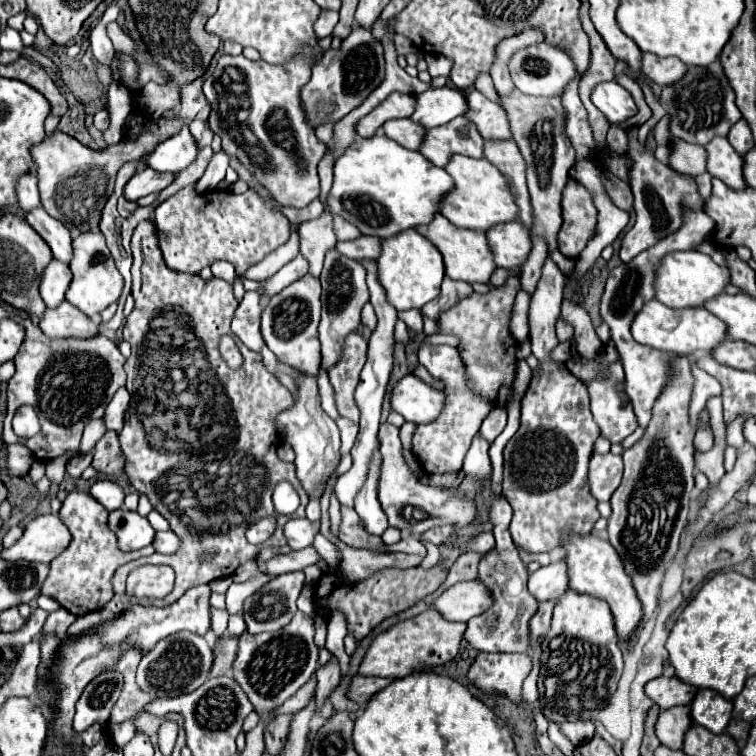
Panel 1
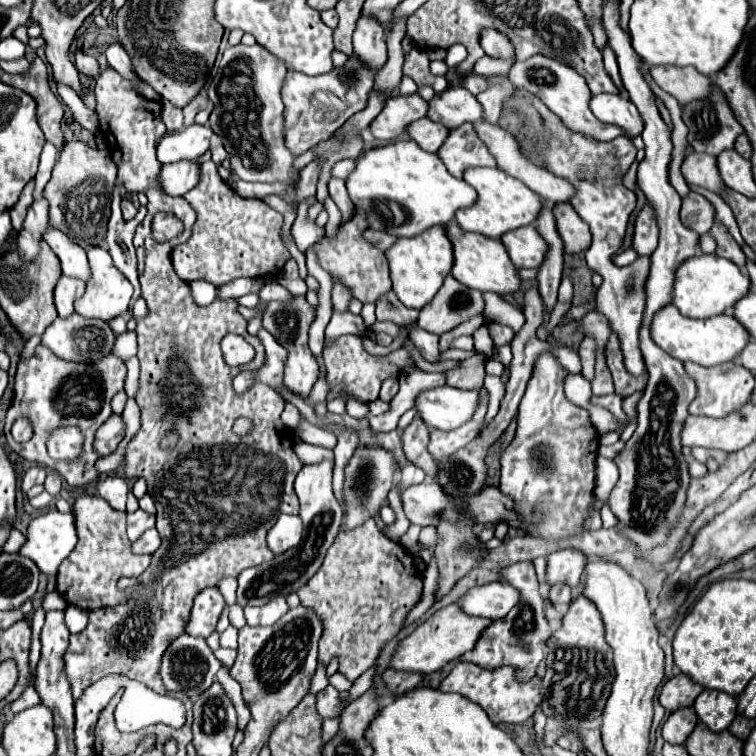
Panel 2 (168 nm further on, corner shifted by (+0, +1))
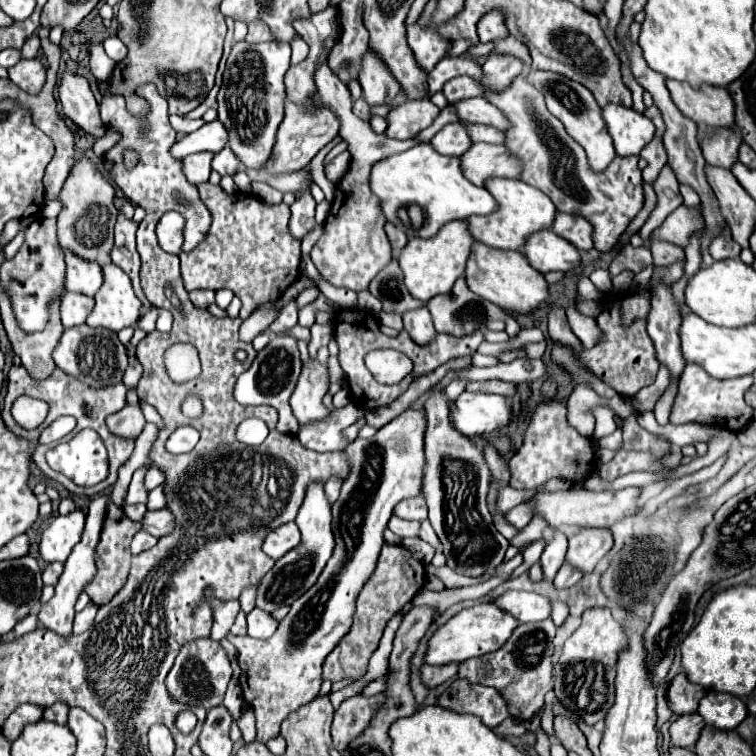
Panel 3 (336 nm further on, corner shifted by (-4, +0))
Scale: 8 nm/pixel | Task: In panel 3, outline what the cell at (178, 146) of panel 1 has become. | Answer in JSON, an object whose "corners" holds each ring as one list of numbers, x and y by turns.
{"corners":[[213,121,213,123,205,123,199,131,193,131,189,135,185,135,183,139,179,139,173,145,173,155,177,159,183,159,191,153,199,153,199,151,211,151,211,153,219,153,229,141,229,135,223,127,221,121]]}

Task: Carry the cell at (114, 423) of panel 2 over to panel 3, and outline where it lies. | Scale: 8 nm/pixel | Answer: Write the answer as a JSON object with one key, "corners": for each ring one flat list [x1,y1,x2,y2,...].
{"corners":[[127,403,121,411,107,419,107,425,111,433,117,433,119,437,137,437,145,427,145,417,139,403]]}

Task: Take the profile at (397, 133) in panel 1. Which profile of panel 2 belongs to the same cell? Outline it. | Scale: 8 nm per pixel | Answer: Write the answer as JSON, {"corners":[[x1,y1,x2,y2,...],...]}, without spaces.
{"corners":[[429,118,415,120,415,122,411,122,411,124,405,128,405,134,407,134,413,142,417,142,425,152,437,152,439,146,443,144,447,132,449,132,449,130,447,130,443,124,431,122]]}

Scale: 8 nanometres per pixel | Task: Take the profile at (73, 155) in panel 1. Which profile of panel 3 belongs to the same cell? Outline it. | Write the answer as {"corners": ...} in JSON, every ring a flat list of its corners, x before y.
{"corners":[[87,157,79,159,59,193,59,201,63,203,63,211,57,217,57,239,61,249,71,251,87,261,95,261,101,251,109,253,113,247,113,225,119,213,113,205,113,199,115,189,109,179,101,175,93,161]]}

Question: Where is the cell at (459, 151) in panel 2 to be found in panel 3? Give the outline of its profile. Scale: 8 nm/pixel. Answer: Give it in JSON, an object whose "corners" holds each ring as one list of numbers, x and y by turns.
{"corners":[[473,143,465,157,461,157,461,167,465,177,479,187,491,177,519,179,523,171,523,163,505,145,489,143]]}

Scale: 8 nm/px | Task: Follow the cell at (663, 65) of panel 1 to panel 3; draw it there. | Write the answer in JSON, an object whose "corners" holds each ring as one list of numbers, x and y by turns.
{"corners":[[669,81,667,89,679,111,693,119,695,123,705,123,709,127,735,127,735,103,727,89,701,85,699,91,689,89,685,81]]}

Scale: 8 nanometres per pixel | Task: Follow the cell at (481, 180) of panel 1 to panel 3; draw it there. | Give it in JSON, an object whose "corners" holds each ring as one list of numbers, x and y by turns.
{"corners":[[497,177,493,181,487,181,485,187,499,203,499,209,491,215,467,219,469,231,473,231,473,237,477,241,481,241,489,247,495,247,495,249,521,249,529,235,533,235,541,229,551,229,557,211,555,211,553,201,539,189,525,185,519,179,513,181,513,179,497,179]]}

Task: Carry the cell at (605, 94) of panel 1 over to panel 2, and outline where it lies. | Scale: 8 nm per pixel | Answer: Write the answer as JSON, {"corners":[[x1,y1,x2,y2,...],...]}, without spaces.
{"corners":[[595,94,591,98,591,112,607,124,617,124,625,130,625,136,633,138,641,134,643,122,627,96,621,94]]}

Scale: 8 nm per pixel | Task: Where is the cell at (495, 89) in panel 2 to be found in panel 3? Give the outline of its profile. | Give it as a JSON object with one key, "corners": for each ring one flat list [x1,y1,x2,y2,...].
{"corners":[[491,53,483,63,485,85,487,89,493,89,493,91,509,87,509,81,513,81,513,77,517,77,517,73,521,71,523,71,523,61,513,55]]}

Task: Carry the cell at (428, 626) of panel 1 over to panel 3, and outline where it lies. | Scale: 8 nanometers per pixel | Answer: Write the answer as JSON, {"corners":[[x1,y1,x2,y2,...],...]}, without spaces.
{"corners":[[495,603,475,605,469,609,463,609,459,615,455,615,453,619,449,619,443,627,439,627,435,631,435,635,429,641,429,651,427,651,425,661,429,665,447,665,453,661,481,657,485,653,501,649,517,627,519,627,519,621,511,613,507,613,505,609,497,607]]}

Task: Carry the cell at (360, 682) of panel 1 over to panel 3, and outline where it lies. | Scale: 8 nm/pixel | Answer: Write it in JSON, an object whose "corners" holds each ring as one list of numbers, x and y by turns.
{"corners":[[449,663,449,665,423,665,423,683,433,689,445,681,449,681,451,677,457,675,457,669,459,669,459,663]]}

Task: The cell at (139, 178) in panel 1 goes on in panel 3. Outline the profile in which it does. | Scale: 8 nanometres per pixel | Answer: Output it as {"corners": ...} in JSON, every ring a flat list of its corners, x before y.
{"corners":[[201,151,201,153,193,153,189,157,183,159,183,173,185,177,199,185,199,183,205,183,211,175,211,159,213,159,215,153,211,151]]}

